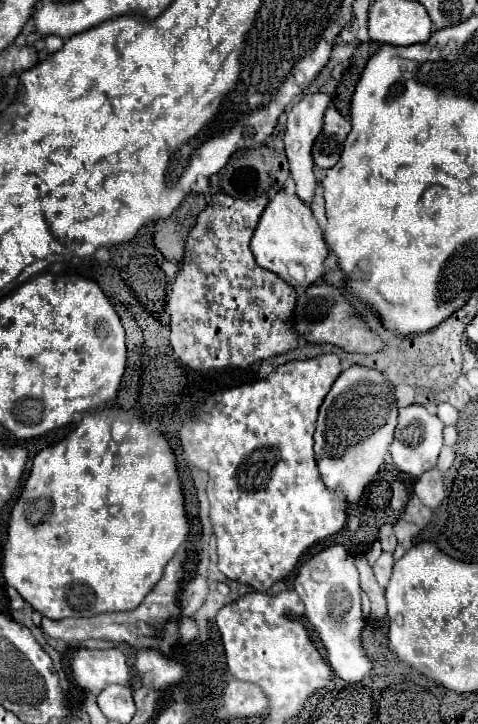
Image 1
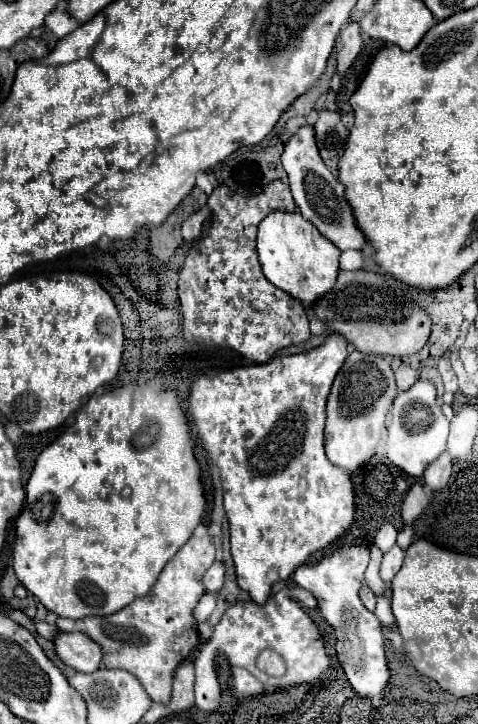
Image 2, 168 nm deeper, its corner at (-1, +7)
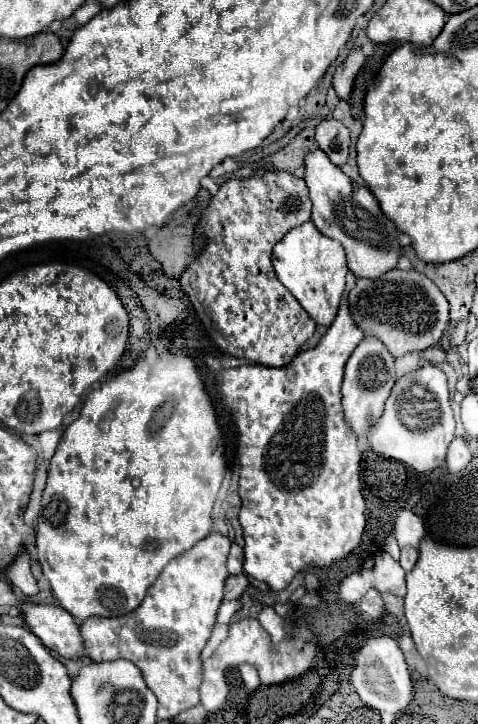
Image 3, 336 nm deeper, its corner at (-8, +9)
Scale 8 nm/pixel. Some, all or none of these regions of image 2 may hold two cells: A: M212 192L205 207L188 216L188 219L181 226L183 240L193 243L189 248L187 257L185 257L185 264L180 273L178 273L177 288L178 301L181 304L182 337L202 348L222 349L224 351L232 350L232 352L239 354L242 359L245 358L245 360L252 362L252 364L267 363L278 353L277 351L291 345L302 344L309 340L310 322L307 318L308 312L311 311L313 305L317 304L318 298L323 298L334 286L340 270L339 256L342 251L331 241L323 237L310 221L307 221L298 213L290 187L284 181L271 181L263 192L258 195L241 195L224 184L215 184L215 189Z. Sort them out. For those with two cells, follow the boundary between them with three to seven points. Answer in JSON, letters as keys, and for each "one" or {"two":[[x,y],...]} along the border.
{"A":{"two":[[296,209],[292,212],[273,210],[257,227],[255,249],[264,276],[308,311]]}}

